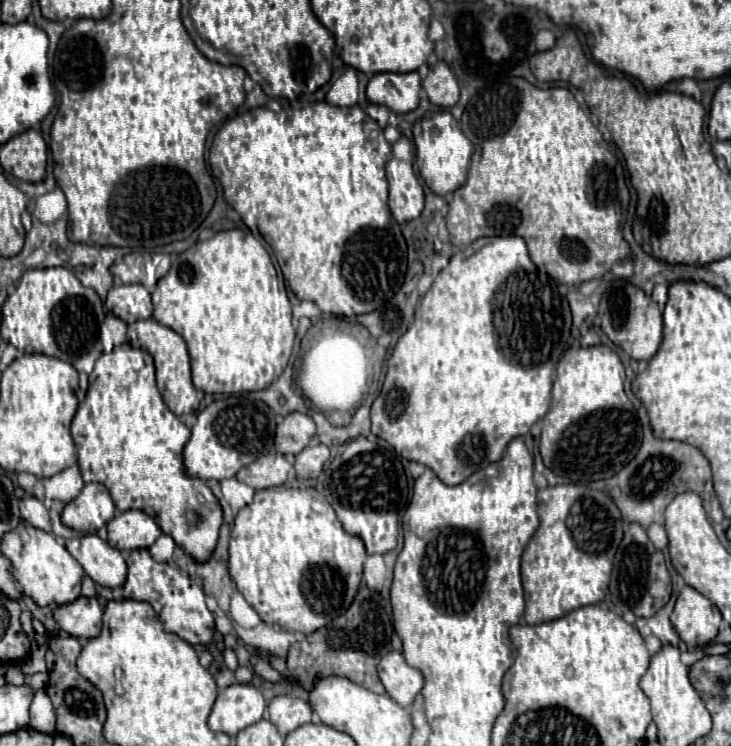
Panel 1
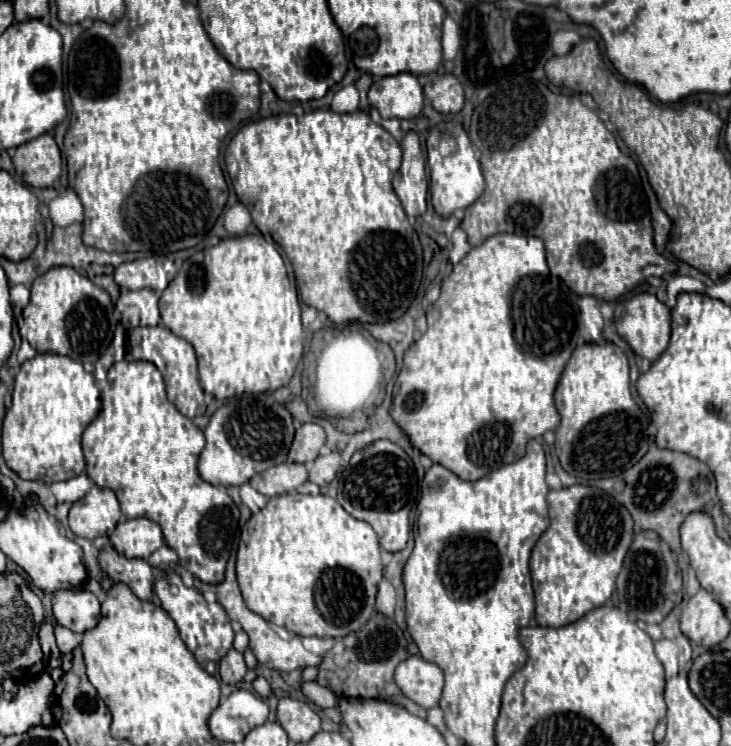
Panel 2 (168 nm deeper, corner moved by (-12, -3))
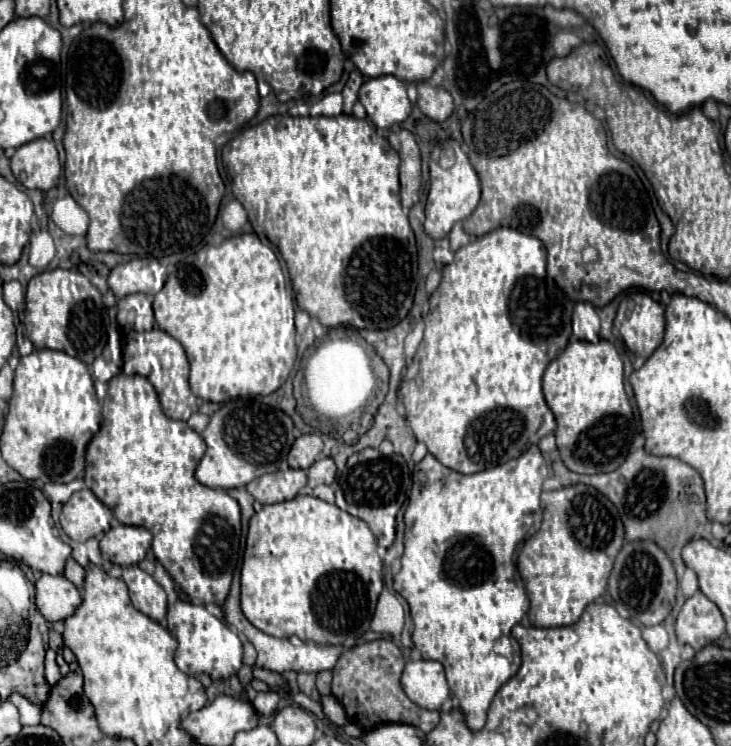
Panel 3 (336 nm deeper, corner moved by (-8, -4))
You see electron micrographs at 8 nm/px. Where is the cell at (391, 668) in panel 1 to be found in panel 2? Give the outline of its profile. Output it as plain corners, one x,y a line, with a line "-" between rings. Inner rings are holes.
414,655
396,667
394,679
402,693
420,707
430,709
438,705
444,685
444,675
438,665
424,661
420,655

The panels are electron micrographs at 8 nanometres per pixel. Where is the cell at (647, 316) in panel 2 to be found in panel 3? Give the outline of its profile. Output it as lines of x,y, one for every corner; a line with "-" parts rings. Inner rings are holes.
647,293
629,294
620,303
614,327
634,354
648,358
664,338
664,306

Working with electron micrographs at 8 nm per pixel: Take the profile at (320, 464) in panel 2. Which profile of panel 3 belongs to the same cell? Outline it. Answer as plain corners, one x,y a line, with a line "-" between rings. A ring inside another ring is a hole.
320,458
312,468
308,468
308,486
316,488
320,484
332,484
336,480
336,464
332,458

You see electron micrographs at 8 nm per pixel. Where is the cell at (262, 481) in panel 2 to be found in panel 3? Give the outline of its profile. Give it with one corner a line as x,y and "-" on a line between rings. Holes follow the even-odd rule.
278,470
272,474
264,474
252,480
246,488
254,500
260,504
276,504
284,500
292,500
306,486
304,470

